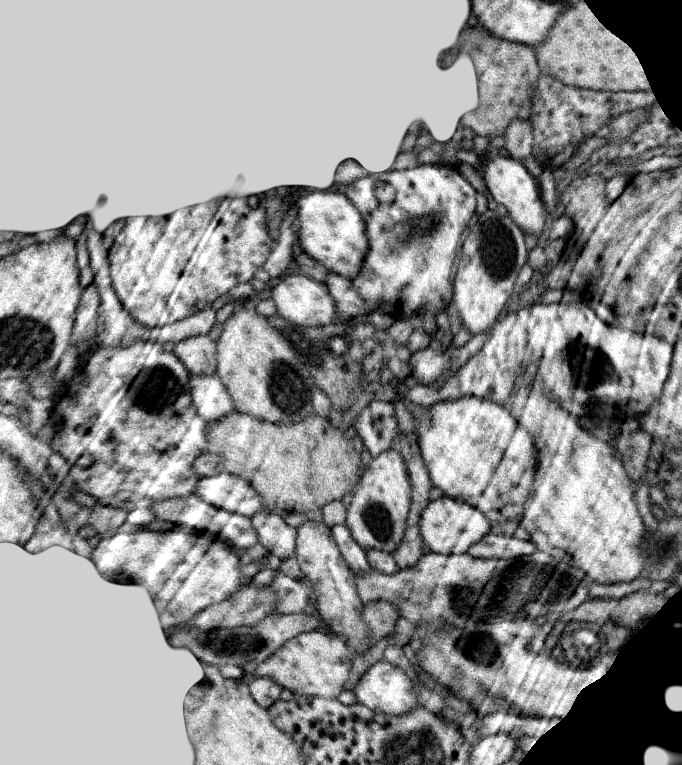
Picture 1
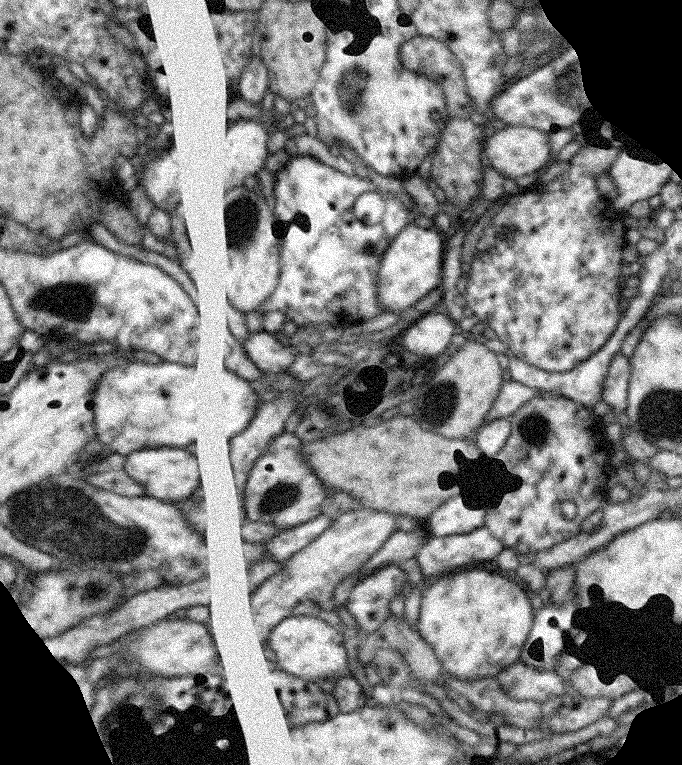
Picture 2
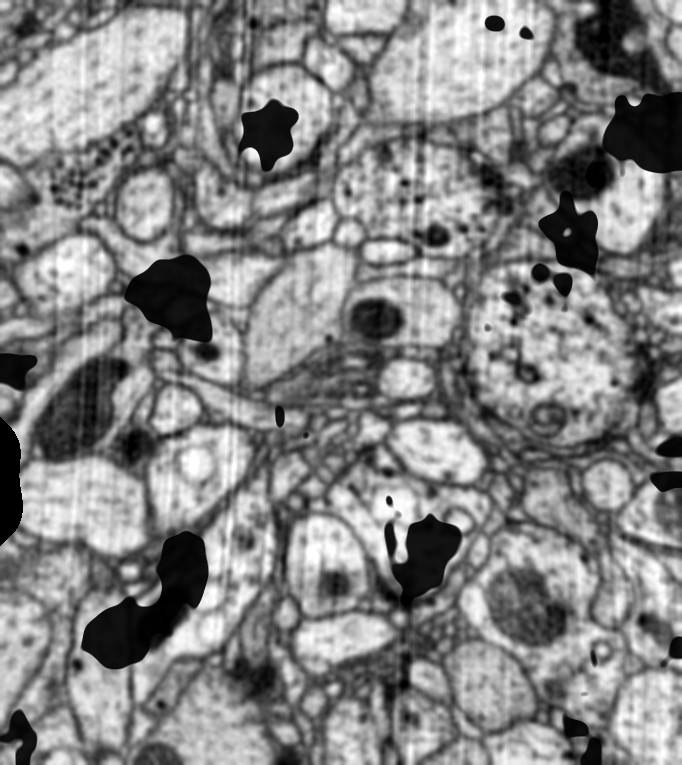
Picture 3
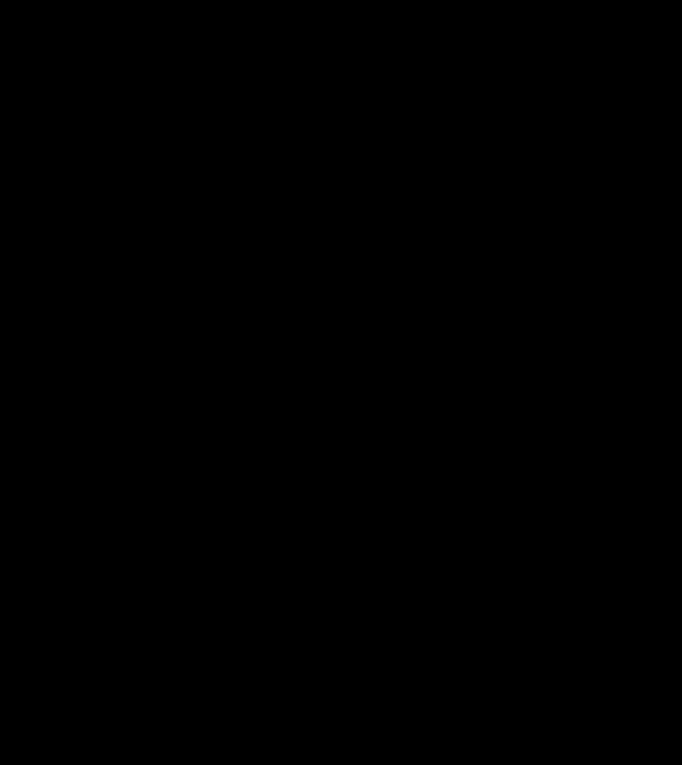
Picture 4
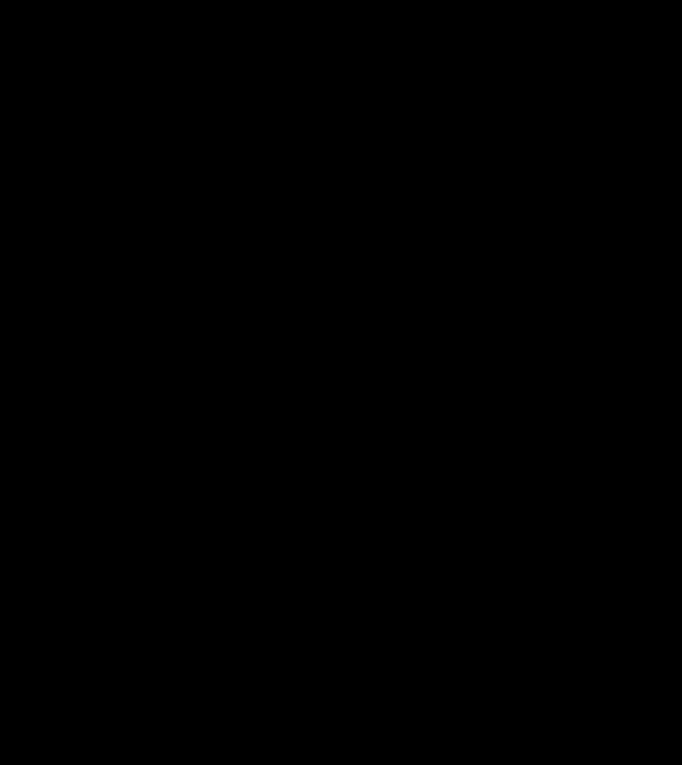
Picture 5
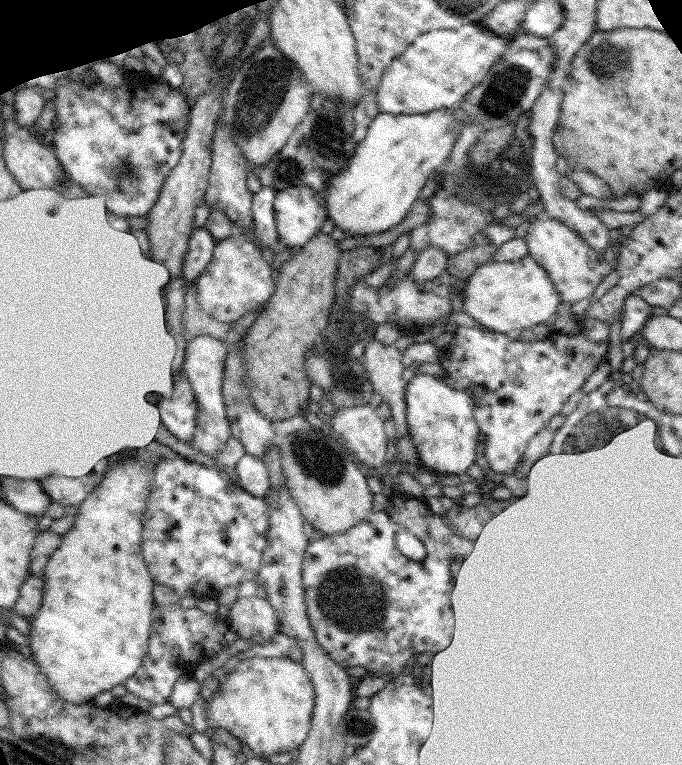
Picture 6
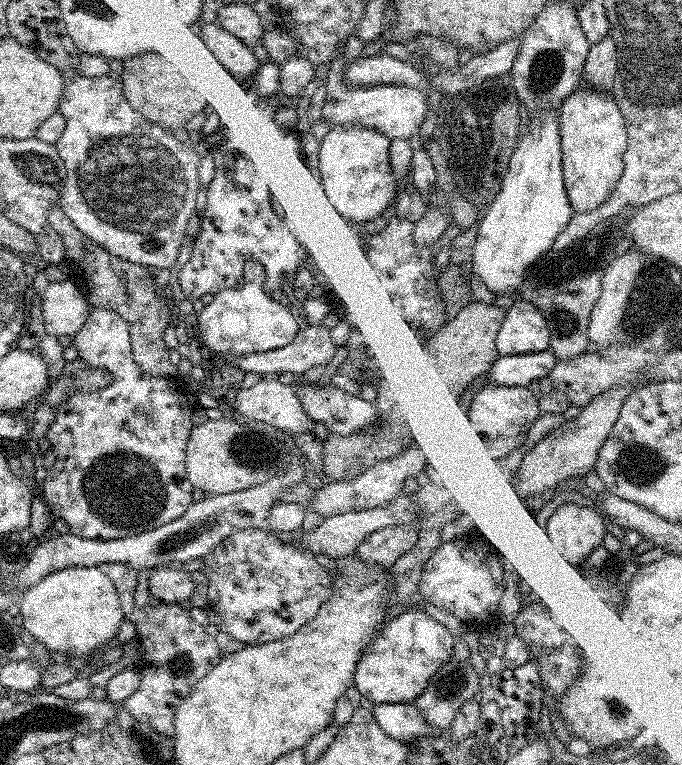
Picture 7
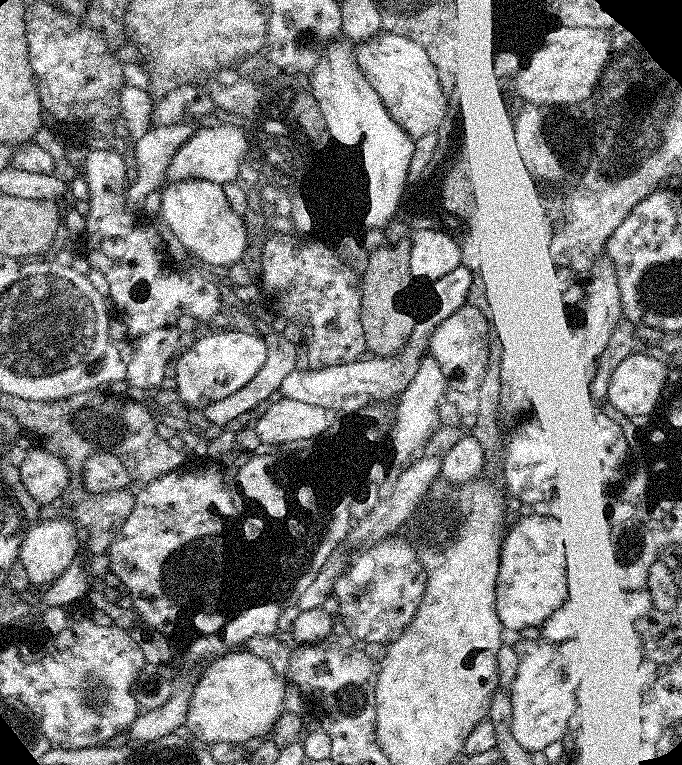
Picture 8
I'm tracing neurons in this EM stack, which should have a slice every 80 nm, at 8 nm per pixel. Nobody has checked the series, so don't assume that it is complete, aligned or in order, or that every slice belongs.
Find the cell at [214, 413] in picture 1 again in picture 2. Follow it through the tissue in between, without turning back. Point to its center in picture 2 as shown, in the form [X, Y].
[491, 437]

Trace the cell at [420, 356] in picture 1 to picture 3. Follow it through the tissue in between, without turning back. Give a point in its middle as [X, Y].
[289, 469]

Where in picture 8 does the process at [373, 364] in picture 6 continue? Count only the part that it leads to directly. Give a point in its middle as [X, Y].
[280, 358]

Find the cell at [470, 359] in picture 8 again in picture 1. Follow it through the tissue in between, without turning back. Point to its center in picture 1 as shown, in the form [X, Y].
[378, 516]

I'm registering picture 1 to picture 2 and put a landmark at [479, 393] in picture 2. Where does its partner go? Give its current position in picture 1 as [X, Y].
[238, 360]

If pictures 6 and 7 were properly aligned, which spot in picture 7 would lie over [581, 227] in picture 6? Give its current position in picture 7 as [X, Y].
[391, 76]

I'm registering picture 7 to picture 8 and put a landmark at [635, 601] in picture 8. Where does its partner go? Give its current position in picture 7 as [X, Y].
[432, 726]

